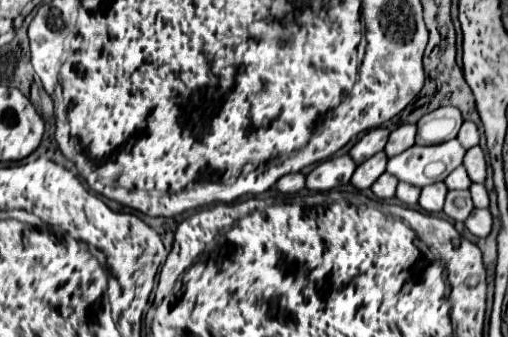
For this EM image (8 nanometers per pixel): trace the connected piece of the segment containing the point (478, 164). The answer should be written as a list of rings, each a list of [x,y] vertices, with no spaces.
[[[470,147],[466,151],[466,157],[462,159],[462,165],[466,167],[470,181],[484,183],[484,179],[486,179],[486,155],[484,155],[482,147]]]

